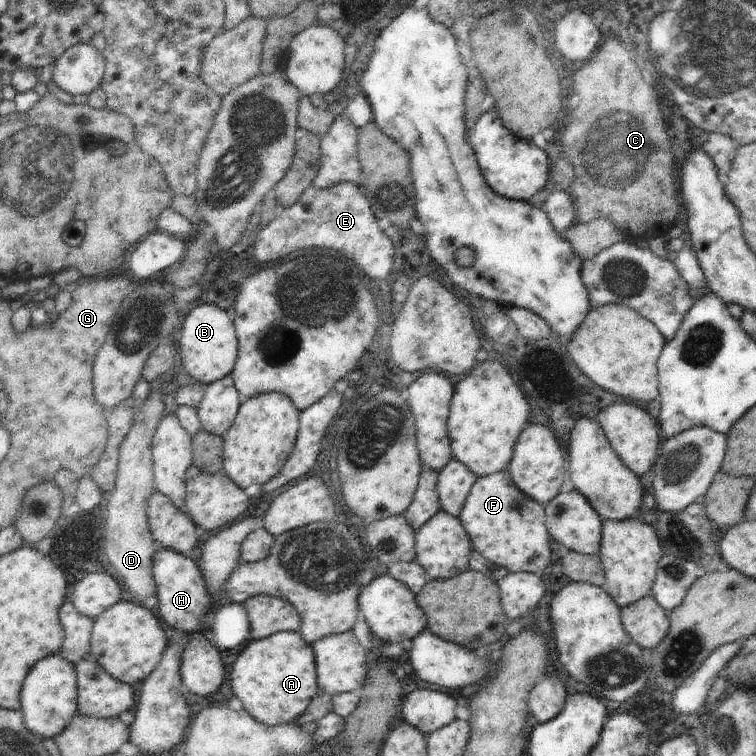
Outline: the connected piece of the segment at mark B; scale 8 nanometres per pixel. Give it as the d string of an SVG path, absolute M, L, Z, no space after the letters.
M208 303L193 309L179 325L175 338L178 347L180 370L205 385L228 376L235 367L239 342L237 341L234 316L221 310L218 305Z

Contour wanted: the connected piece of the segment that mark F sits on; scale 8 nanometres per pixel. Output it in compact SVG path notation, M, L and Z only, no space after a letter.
M507 469L478 477L458 517L473 548L497 567L507 568L510 573L520 571L541 577L546 566L551 564L552 538L545 525L545 505L525 495Z

